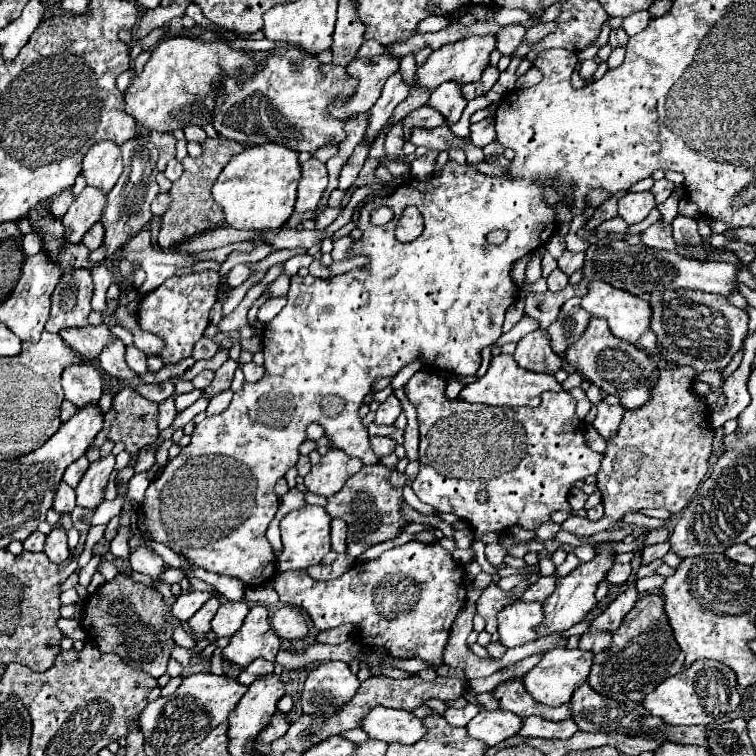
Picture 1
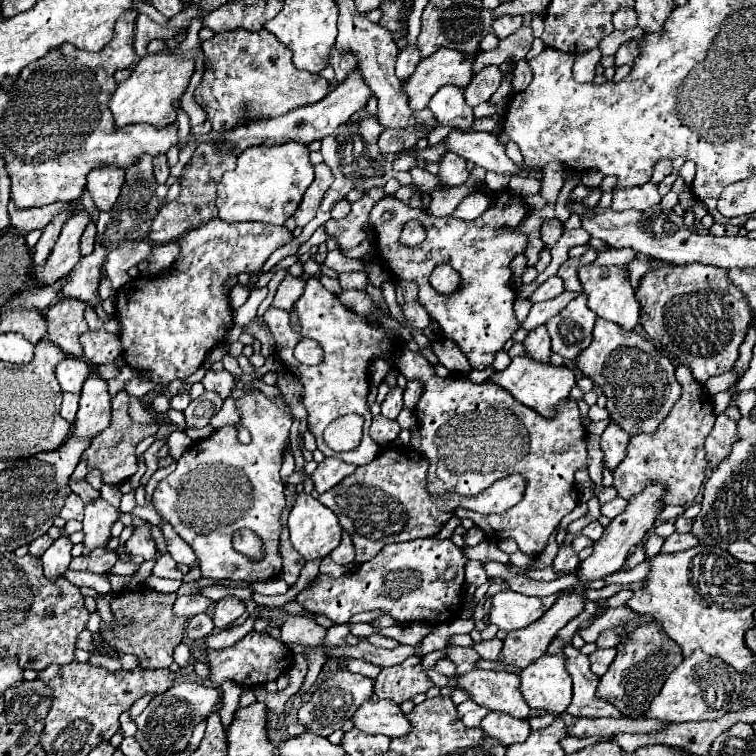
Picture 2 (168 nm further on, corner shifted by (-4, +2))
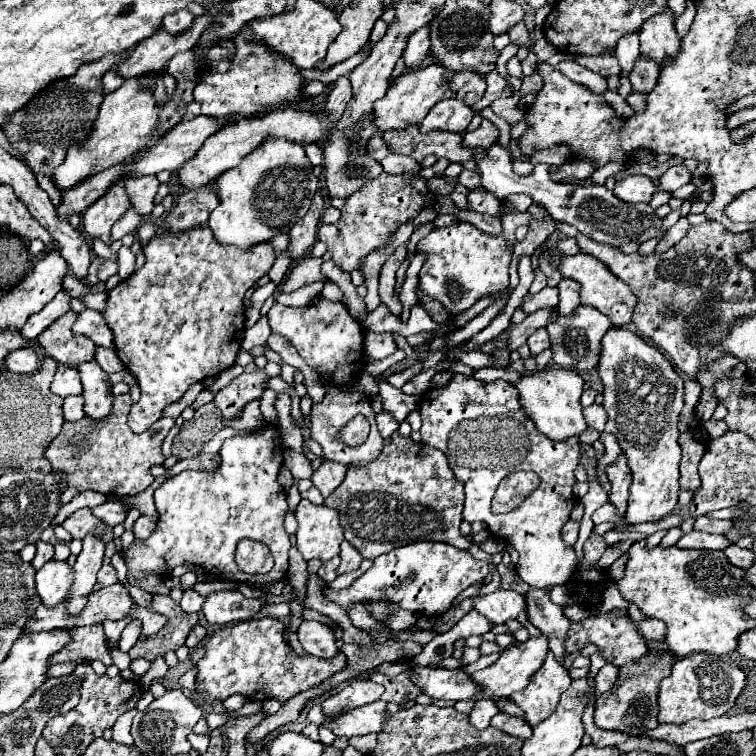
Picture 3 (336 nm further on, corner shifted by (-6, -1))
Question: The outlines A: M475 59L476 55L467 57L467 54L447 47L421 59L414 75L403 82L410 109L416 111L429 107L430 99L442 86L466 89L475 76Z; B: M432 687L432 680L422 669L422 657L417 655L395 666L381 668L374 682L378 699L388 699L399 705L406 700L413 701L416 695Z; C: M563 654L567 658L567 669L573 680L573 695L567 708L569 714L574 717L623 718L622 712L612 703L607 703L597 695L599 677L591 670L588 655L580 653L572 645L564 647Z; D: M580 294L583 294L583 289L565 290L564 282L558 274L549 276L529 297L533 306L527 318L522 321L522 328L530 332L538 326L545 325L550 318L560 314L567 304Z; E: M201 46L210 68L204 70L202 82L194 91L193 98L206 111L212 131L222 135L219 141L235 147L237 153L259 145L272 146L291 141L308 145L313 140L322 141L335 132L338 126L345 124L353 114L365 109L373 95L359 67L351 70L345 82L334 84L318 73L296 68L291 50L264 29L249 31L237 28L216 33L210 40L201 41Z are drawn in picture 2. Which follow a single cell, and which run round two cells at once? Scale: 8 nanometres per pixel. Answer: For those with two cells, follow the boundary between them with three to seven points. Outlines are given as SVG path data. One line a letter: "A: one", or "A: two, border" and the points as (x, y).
A: one
B: one
C: one
D: two, border (565, 290), (553, 297), (533, 303)
E: two, border (332, 83), (330, 90), (313, 103), (277, 116), (254, 119), (222, 135)

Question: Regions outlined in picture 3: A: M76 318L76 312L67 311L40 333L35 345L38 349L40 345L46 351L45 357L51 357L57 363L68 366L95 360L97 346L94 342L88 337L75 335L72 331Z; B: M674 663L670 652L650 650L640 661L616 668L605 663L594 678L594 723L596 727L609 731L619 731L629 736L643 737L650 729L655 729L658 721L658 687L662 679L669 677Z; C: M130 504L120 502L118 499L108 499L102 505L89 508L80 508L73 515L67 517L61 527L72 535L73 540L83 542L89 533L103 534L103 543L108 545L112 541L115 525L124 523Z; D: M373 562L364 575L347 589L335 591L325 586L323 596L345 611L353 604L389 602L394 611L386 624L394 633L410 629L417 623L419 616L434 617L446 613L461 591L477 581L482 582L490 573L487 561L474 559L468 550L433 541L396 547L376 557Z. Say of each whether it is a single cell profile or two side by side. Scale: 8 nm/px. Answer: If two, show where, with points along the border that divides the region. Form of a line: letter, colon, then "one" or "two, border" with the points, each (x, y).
A: one
B: two, border (619, 668), (613, 686), (606, 692), (596, 696)
C: two, border (91, 509), (95, 516), (105, 524), (113, 527)
D: two, border (392, 604), (395, 602), (404, 609), (407, 608), (419, 615)

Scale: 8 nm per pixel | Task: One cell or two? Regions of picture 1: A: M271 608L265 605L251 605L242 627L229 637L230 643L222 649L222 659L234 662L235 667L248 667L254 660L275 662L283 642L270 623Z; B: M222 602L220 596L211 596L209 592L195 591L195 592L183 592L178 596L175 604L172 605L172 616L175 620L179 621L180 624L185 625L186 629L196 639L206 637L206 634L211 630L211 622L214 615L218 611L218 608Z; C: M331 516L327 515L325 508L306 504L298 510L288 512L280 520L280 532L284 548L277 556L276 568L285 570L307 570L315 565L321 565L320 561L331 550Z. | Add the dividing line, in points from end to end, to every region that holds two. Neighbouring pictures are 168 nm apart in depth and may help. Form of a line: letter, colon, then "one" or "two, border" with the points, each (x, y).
A: one
B: two, border (211, 596), (197, 610), (185, 624)
C: one

